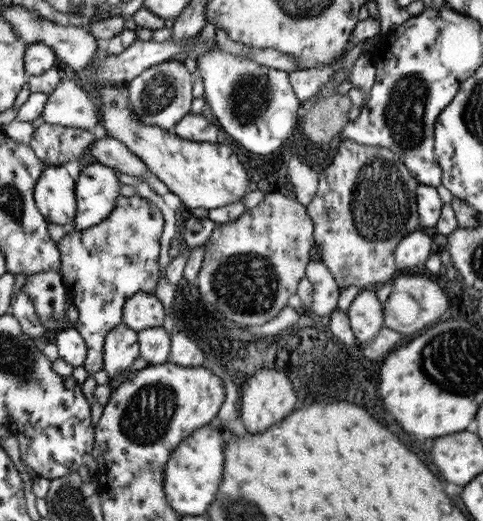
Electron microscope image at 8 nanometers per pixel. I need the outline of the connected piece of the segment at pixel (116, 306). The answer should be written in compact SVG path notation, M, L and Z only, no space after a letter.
M137 194L117 196L113 209L97 225L74 229L55 242L60 255L58 272L69 303L78 311L73 328L84 339L86 356L82 366L91 376L102 369L104 335L122 323L125 300L137 292L153 293L158 281L159 237L163 219L151 202Z

